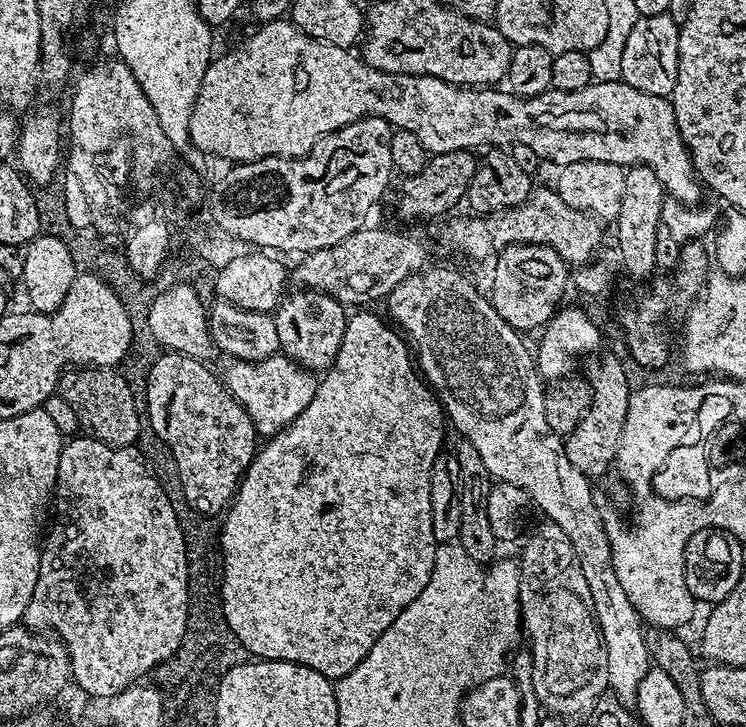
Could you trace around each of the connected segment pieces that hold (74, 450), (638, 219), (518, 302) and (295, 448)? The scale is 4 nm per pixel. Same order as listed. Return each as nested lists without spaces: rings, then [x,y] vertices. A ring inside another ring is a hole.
[[[80,434],[69,439],[61,447],[56,487],[54,489],[54,508],[56,504],[56,521],[47,529],[40,549],[40,569],[38,582],[34,586],[34,594],[30,598],[30,606],[26,606],[22,624],[29,630],[37,633],[52,633],[59,637],[69,654],[71,679],[85,692],[88,698],[116,695],[143,681],[144,675],[153,668],[159,669],[164,661],[178,650],[182,641],[183,632],[186,630],[188,617],[188,575],[186,574],[186,532],[182,527],[182,520],[176,517],[176,508],[168,497],[168,492],[148,473],[149,465],[142,455],[141,449],[136,446],[126,448],[113,448],[91,436]]]
[[[633,164],[624,173],[626,186],[622,190],[622,210],[618,210],[614,227],[614,244],[622,250],[623,271],[636,280],[644,280],[657,271],[654,245],[658,242],[660,215],[666,199],[664,184],[658,182],[658,174],[645,164]]]
[[[510,244],[507,248],[499,249],[495,260],[496,269],[492,272],[493,305],[491,304],[495,315],[512,328],[539,329],[547,324],[549,318],[558,311],[564,287],[569,287],[569,265],[552,248],[541,244]]]
[[[356,310],[353,316],[351,313],[347,317],[338,358],[317,383],[310,406],[255,453],[226,508],[224,525],[218,528],[218,552],[222,557],[219,597],[224,621],[237,634],[241,649],[245,653],[253,652],[253,657],[262,660],[285,660],[318,670],[318,674],[333,682],[350,674],[350,670],[370,654],[374,642],[392,625],[394,618],[422,594],[426,582],[430,582],[438,547],[431,526],[431,470],[436,456],[442,452],[440,443],[444,440],[446,416],[433,389],[422,379],[405,337],[387,319],[379,320],[368,311],[372,310]]]

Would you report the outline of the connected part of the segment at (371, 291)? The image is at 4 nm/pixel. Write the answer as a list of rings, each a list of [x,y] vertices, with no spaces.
[[[365,226],[334,246],[314,250],[303,257],[296,269],[291,269],[290,280],[297,289],[324,292],[338,303],[368,306],[371,300],[386,298],[405,280],[425,267],[424,248],[416,236],[404,232],[383,232],[380,228]]]

